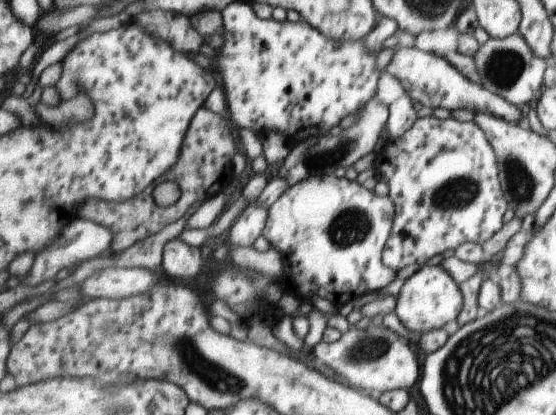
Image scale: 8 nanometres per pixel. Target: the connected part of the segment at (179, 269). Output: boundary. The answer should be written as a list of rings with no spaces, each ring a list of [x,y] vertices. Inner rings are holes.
[[[177,237],[165,243],[162,254],[163,271],[180,277],[180,279],[194,279],[202,267],[205,259],[200,257],[200,247],[193,247]]]

